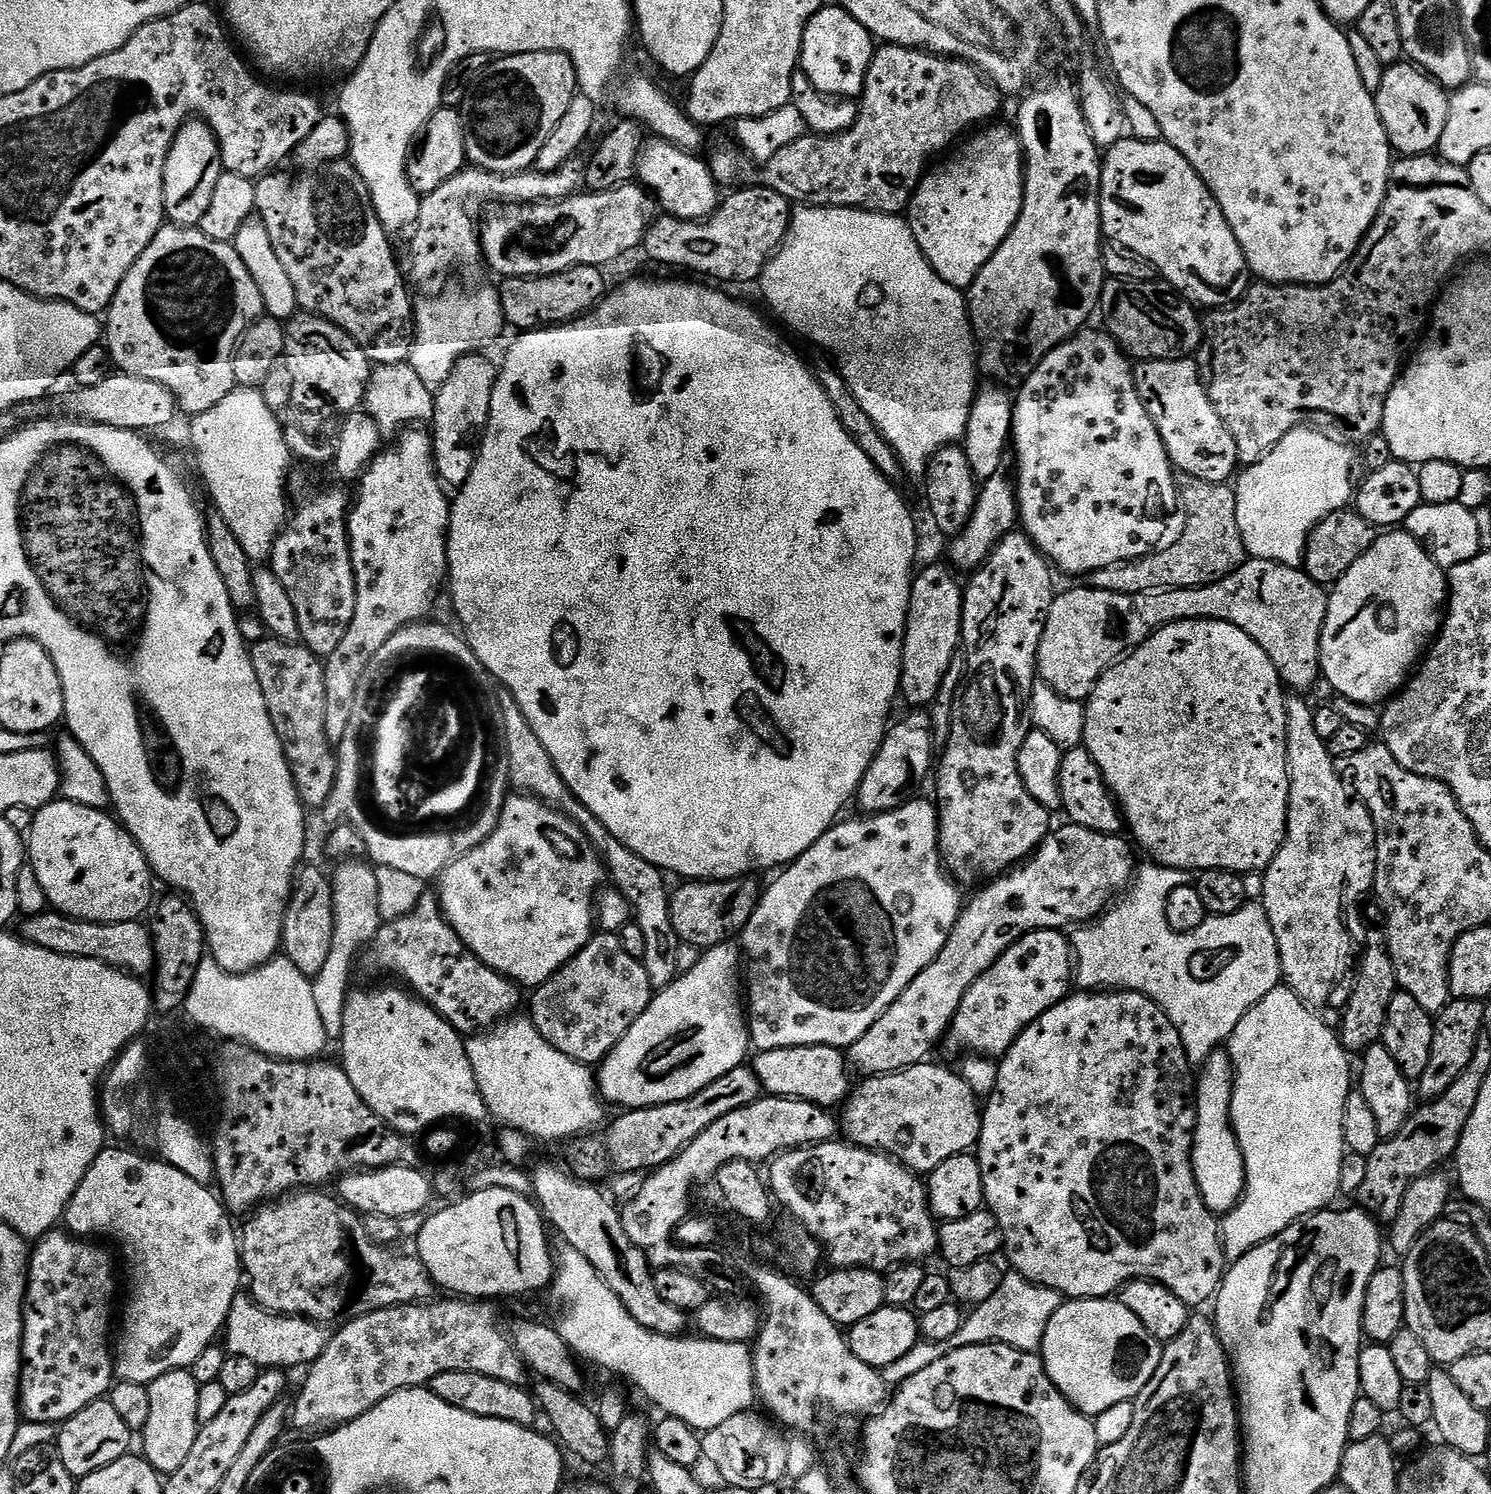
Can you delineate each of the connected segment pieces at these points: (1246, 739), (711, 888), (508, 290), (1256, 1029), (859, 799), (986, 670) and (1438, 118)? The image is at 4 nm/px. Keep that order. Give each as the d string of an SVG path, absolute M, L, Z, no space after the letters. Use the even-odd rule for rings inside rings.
M1179 620L1173 624L1167 624L1165 628L1159 628L1156 632L1152 632L1150 638L1146 638L1146 642L1142 642L1137 648L1132 649L1128 655L1120 657L1116 663L1111 664L1096 679L1094 690L1088 695L1088 699L1084 704L1086 726L1084 727L1083 747L1088 749L1089 754L1094 758L1094 762L1098 762L1098 770L1102 770L1106 786L1112 792L1116 803L1120 805L1127 831L1132 831L1133 837L1131 836L1131 839L1137 845L1140 843L1158 863L1165 864L1168 868L1181 868L1184 872L1192 872L1191 874L1209 872L1215 868L1247 874L1249 872L1260 872L1267 868L1269 862L1278 854L1278 850L1282 846L1284 835L1288 829L1288 755L1286 754L1285 699L1286 689L1280 683L1278 670L1274 670L1274 662L1270 662L1270 658L1266 658L1266 650L1262 650L1262 646L1258 646L1258 642L1254 642L1254 638L1250 638L1250 634L1246 634L1246 630L1238 630L1238 626L1234 626L1230 622L1222 622L1221 620Z
M759 879L694 880L681 883L681 888L671 893L672 921L680 943L707 950L739 937L750 922L756 902L762 895L762 884L756 880Z
M579 264L564 272L549 276L514 276L503 281L498 291L505 321L516 330L550 328L567 324L589 312L604 299L610 284L604 281L599 267L594 264Z
M1281 986L1270 990L1262 1002L1258 1002L1238 1022L1234 1034L1228 1039L1226 1051L1232 1059L1232 1129L1236 1134L1245 1162L1245 1182L1244 1192L1235 1208L1225 1213L1219 1221L1220 1235L1224 1242L1224 1254L1229 1261L1235 1261L1242 1258L1250 1250L1254 1250L1260 1244L1267 1240L1274 1239L1276 1235L1282 1234L1287 1227L1291 1226L1296 1220L1301 1220L1306 1216L1312 1216L1316 1212L1323 1212L1332 1203L1331 1200L1338 1196L1340 1192L1339 1174L1342 1171L1342 1162L1346 1153L1344 1142L1344 1127L1342 1118L1344 1117L1344 1107L1346 1098L1354 1090L1354 1064L1351 1064L1349 1053L1340 1042L1339 1035L1335 1031L1328 1029L1328 1024L1323 1020L1323 1015L1317 1014L1308 1005L1303 1004L1294 994L1292 989L1287 986Z
M912 710L909 713L909 716L901 718L900 724L893 723L885 732L882 746L870 770L866 770L862 778L854 797L855 803L860 803L861 813L891 812L893 808L900 807L915 793L912 791L927 778L928 771L929 776L933 771L932 717L924 710Z
M1013 530L1008 535L1000 539L996 549L988 555L988 561L980 565L975 572L971 573L969 584L964 588L964 617L962 618L962 652L964 658L964 679L960 682L960 689L956 691L954 698L954 714L952 715L952 729L948 743L943 745L944 757L939 757L938 771L936 776L936 796L934 803L938 809L938 819L940 821L940 854L944 862L944 867L961 885L972 884L976 879L980 882L989 878L1003 876L1013 866L1025 861L1048 836L1053 827L1049 809L1042 807L1034 798L1030 798L1030 790L1022 786L1022 778L1018 774L1018 750L1022 750L1022 742L1026 742L1030 731L1030 705L1032 702L1032 687L1038 683L1038 673L1036 670L1036 655L1038 646L1042 642L1042 630L1046 626L1048 611L1054 599L1052 592L1052 572L1047 558L1038 549L1036 543L1029 536L1025 536L1023 531Z
M1411 62L1389 64L1382 86L1378 86L1374 95L1388 140L1401 157L1427 156L1439 149L1442 130L1446 130L1450 96L1437 80L1431 80Z

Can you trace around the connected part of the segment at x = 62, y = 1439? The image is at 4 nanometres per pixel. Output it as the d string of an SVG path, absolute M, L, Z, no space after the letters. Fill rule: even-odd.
M101 1398L90 1402L90 1406L78 1410L78 1414L59 1425L54 1443L66 1470L79 1478L94 1474L94 1470L102 1470L102 1466L110 1466L110 1462L118 1462L118 1458L129 1455L132 1440L134 1434L126 1422L122 1422L121 1415L107 1398Z

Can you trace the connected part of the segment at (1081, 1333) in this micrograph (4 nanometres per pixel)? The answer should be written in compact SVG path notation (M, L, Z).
M1116 1298L1065 1299L1054 1318L1050 1318L1050 1326L1046 1326L1046 1334L1040 1347L1044 1368L1054 1386L1071 1404L1075 1404L1083 1416L1089 1418L1102 1414L1102 1410L1110 1410L1110 1406L1118 1406L1118 1402L1135 1401L1146 1382L1154 1378L1160 1365L1161 1351L1161 1341L1154 1339L1150 1330L1142 1326L1140 1319Z

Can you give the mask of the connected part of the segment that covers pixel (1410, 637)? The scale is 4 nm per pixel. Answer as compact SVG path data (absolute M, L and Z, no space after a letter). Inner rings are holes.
M1388 530L1377 535L1370 550L1342 574L1328 597L1328 613L1320 639L1320 671L1329 679L1336 695L1373 706L1383 705L1395 696L1436 639L1444 622L1447 602L1445 569L1436 565L1434 558L1430 558L1428 551L1408 531Z

